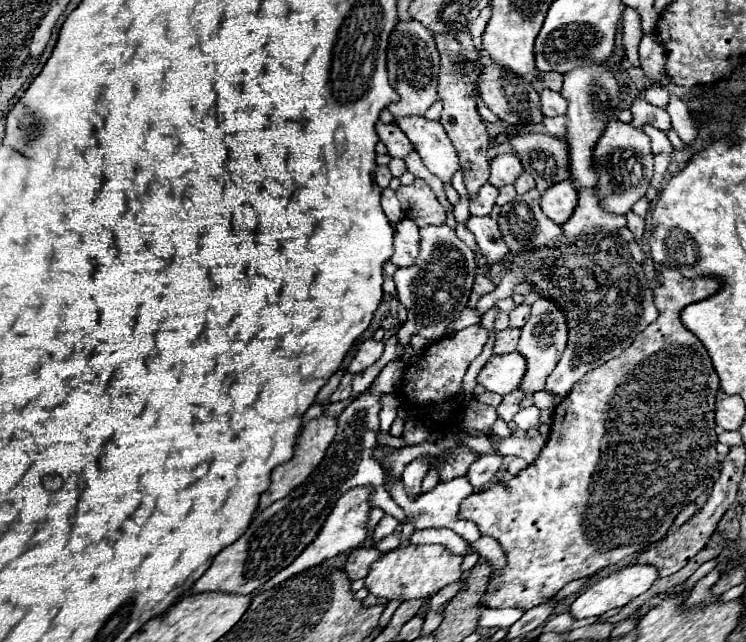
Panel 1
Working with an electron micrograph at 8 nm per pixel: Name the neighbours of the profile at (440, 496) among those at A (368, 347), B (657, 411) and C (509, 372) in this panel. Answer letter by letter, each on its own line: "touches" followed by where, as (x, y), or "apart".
A: apart
B: touches (462, 502)
C: apart

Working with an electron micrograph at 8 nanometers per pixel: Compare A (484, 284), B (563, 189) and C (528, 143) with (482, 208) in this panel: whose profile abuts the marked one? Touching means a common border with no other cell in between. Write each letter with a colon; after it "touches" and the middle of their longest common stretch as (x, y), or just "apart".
A: apart
B: apart
C: apart

